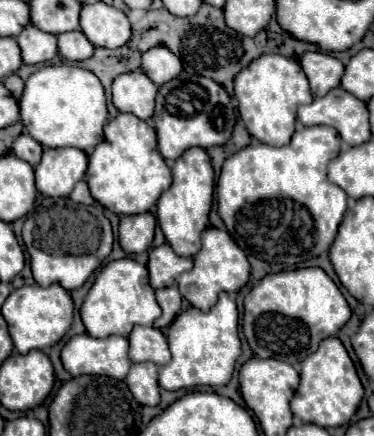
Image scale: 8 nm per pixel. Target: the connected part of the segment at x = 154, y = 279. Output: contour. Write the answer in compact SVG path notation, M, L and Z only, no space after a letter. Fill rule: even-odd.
M168 243L154 247L150 251L148 271L150 271L152 289L162 289L162 287L174 285L176 275L180 275L188 269L192 269L192 259L176 255Z

